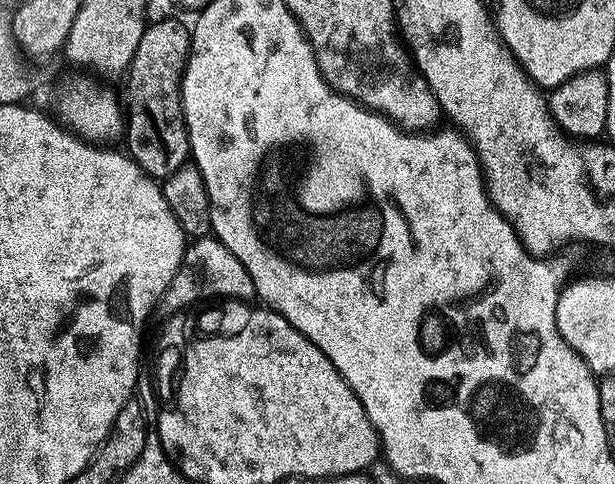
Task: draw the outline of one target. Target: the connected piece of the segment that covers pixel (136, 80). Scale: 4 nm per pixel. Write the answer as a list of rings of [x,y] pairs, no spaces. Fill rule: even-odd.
[[[157,20],[148,25],[139,38],[139,46],[135,46],[135,54],[127,69],[129,77],[125,80],[125,96],[123,92],[123,108],[127,113],[124,139],[129,139],[128,155],[143,171],[154,178],[164,178],[175,174],[179,166],[190,159],[189,135],[185,125],[185,115],[181,105],[181,79],[185,73],[185,64],[189,60],[189,37],[191,28],[181,20]]]

